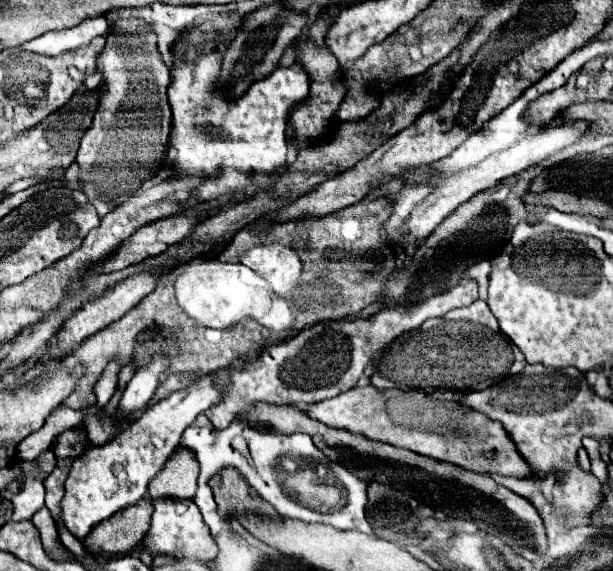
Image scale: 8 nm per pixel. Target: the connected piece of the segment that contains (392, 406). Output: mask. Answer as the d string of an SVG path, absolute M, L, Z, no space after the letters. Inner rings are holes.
M373 385L353 387L333 399L305 407L305 411L325 425L347 429L351 433L361 433L373 441L383 441L403 449L421 449L413 443L423 445L423 455L433 459L443 459L459 465L461 469L475 473L499 473L517 479L531 477L529 463L519 455L513 439L503 429L501 423L491 421L483 413L475 411L451 411L443 409L443 401L429 397L423 391L403 391L403 389L377 389ZM451 419L451 421L443 421ZM489 435L489 437L485 437Z

